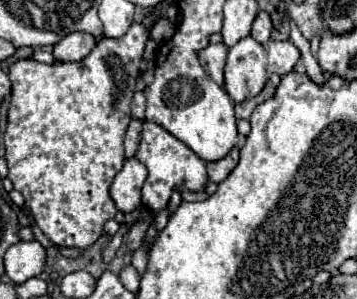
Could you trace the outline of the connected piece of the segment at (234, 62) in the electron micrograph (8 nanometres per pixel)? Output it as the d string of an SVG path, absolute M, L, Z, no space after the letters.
M253 37L229 49L225 65L225 91L235 103L259 95L267 83L267 53Z

